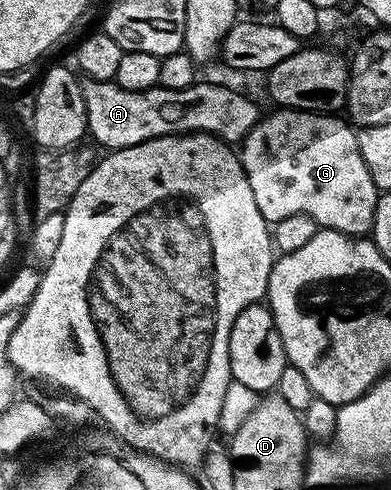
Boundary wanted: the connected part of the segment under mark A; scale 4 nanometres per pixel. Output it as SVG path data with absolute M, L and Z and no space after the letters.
M90 79L81 92L85 98L88 134L94 135L98 139L96 142L105 149L130 147L148 139L186 133L216 135L230 145L237 145L259 118L259 110L247 96L204 81L192 83L187 89L167 89L158 85L146 91L132 91L123 89L116 81L101 83L98 79Z

